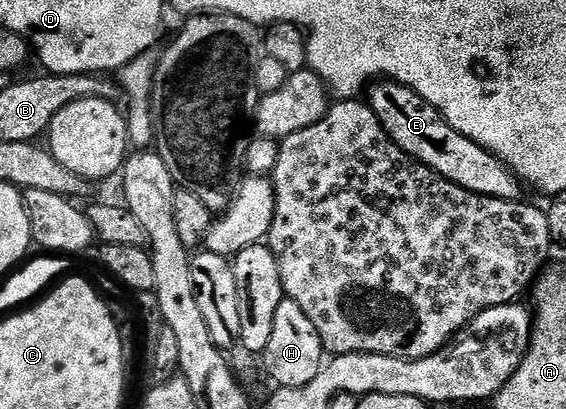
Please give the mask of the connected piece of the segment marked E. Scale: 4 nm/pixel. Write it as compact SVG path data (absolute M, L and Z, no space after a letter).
M389 79L371 84L369 89L370 110L376 115L376 119L380 119L384 131L388 131L396 147L400 147L408 155L412 155L420 163L439 173L444 179L464 187L464 191L509 201L523 200L523 182L514 176L510 166L505 165L495 153L489 153L472 139L460 135L460 131L452 128L442 118L440 111L432 107L432 103L416 95L416 91L412 91L407 85L400 84L399 81Z

